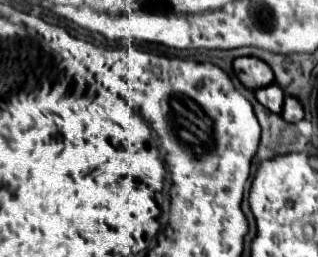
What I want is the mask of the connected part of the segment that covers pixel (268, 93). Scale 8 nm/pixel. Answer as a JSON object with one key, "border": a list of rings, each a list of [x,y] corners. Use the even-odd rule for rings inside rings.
{"border":[[[272,83],[270,87],[258,89],[254,95],[256,95],[256,99],[258,99],[266,109],[270,109],[272,113],[280,113],[280,111],[282,111],[284,93],[280,91],[280,87],[278,87],[276,83]]]}

